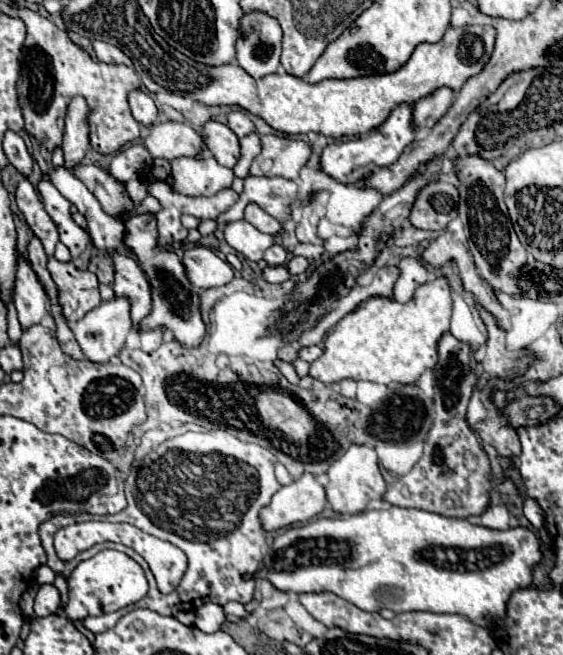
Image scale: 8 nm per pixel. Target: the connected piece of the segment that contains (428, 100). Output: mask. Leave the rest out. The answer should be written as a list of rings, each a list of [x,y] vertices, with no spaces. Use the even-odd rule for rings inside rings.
[[[438,88],[434,94],[418,100],[414,104],[414,112],[412,112],[414,126],[418,130],[424,128],[424,126],[432,128],[446,114],[446,110],[450,108],[452,96],[454,96],[454,92],[450,88]]]

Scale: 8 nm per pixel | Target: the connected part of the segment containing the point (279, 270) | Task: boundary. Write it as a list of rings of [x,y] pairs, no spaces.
[[[268,266],[266,270],[264,270],[264,278],[268,280],[268,282],[286,282],[286,280],[290,280],[292,278],[292,274],[288,272],[288,268],[286,266]]]

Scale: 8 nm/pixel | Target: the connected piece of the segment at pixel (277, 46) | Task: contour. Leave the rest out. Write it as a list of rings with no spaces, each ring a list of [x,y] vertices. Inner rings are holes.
[[[246,12],[240,20],[240,40],[236,42],[238,64],[252,76],[262,78],[278,72],[282,52],[282,28],[266,12]]]

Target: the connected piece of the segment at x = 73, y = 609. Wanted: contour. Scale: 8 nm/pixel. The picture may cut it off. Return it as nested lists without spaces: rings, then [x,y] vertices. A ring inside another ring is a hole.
[[[102,550],[90,560],[78,564],[78,568],[68,578],[68,588],[70,600],[68,606],[64,608],[64,614],[70,620],[82,620],[86,616],[100,616],[136,604],[146,596],[148,580],[140,564],[136,564],[130,556],[116,550]]]

